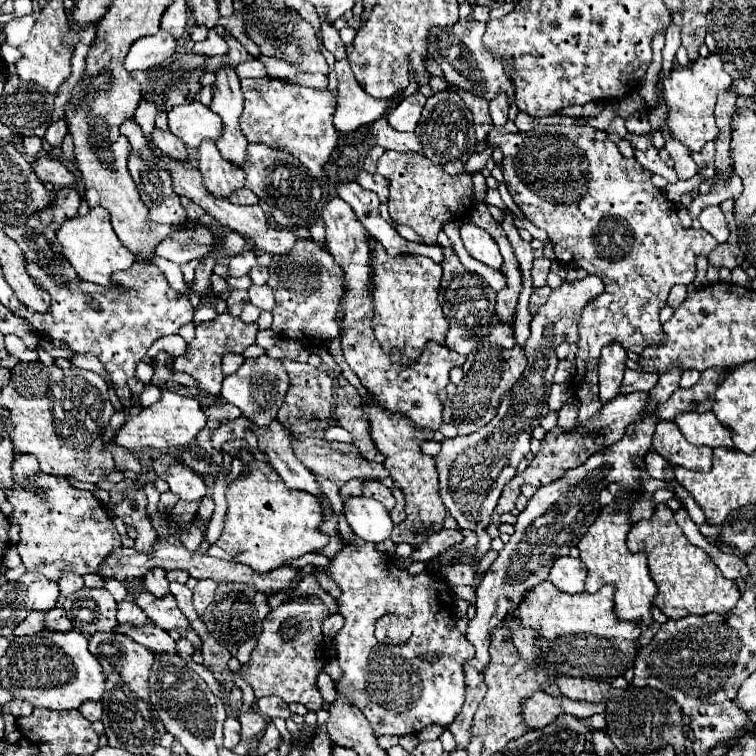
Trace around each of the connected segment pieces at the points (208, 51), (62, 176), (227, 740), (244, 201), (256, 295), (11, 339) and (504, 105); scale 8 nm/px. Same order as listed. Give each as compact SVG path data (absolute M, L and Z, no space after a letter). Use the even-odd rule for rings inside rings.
M216 26L209 30L208 36L205 41L195 43L192 52L194 54L205 55L208 57L221 56L224 52L219 52L218 46L216 46Z
M40 156L38 160L32 162L32 168L42 182L52 182L54 186L76 186L78 184L76 174L70 172L62 162L54 158Z
M228 716L224 722L224 746L232 750L240 742L240 722L236 716Z
M242 188L238 190L234 196L230 196L230 200L234 204L242 204L242 206L252 206L252 204L258 204L258 196L254 192L250 192L248 188Z
M252 284L248 288L248 298L260 310L272 310L274 308L274 294L272 294L270 286L256 286L256 284Z
M4 336L4 342L6 342L8 354L18 356L20 360L29 360L31 362L38 360L38 354L33 350L28 350L26 344L24 344L18 336ZM28 356L30 356L30 358L28 358Z
M496 94L492 100L490 100L490 116L492 116L492 122L494 124L498 124L498 126L502 126L502 124L506 124L506 120L508 120L508 98L506 98L506 94Z

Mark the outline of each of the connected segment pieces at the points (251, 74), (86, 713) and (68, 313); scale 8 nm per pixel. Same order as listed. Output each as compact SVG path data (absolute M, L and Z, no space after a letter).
M248 60L238 64L236 74L240 78L264 78L266 76L266 66L260 60Z
M88 700L88 702L82 704L78 710L82 712L82 716L84 716L86 720L94 722L94 720L100 720L100 716L102 716L102 702L100 702L100 700Z
M30 262L28 272L36 284L48 288L52 306L46 314L38 314L30 308L14 314L28 320L36 332L66 342L76 354L94 354L112 376L114 390L120 400L132 398L126 382L136 374L136 366L146 356L148 348L162 336L178 334L180 326L192 322L194 316L194 308L188 296L176 296L176 290L170 288L166 276L158 270L158 266L144 266L136 262L130 270L118 272L114 280L118 280L122 288L116 290L98 288L90 282L58 284Z

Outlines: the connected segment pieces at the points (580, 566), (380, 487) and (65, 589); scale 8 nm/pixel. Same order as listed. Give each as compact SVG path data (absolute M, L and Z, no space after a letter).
M570 556L558 558L550 570L548 580L566 594L578 594L584 590L586 566L580 558L570 558Z
M366 480L364 486L362 486L362 496L368 496L368 498L374 498L374 500L382 502L388 510L392 510L394 504L396 504L392 492L378 480Z
M68 572L66 576L62 576L62 580L58 582L58 586L60 586L60 594L64 598L70 598L74 592L78 592L80 588L84 588L84 580L82 580L82 576L78 576L74 572Z

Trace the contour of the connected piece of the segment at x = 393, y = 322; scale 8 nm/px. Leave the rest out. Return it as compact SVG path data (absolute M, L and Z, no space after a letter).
M382 244L374 246L374 336L386 348L398 348L414 362L428 340L444 344L448 330L448 320L442 314L438 304L438 286L440 286L442 266L430 258L400 254L390 256Z

